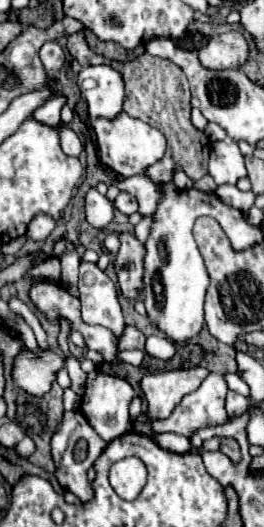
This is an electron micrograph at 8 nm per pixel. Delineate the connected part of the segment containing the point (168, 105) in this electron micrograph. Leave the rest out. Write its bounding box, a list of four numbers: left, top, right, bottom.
[67,30,209,180]

